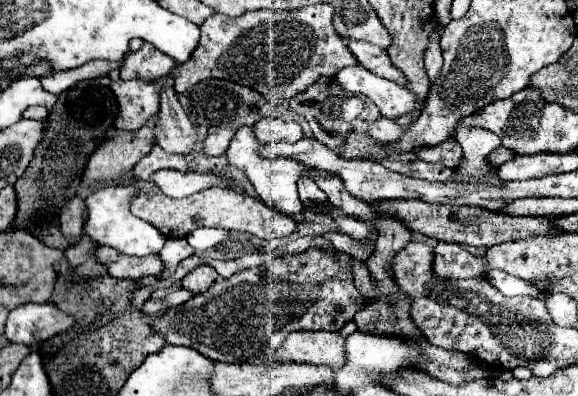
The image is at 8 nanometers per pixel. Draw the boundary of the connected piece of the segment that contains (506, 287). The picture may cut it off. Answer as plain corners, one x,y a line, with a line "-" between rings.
488,271
488,281
502,293
508,297
516,297
516,295
530,295
530,297
540,297
542,291
538,289
538,285
534,281
528,279
520,279
514,275
508,275
504,271

